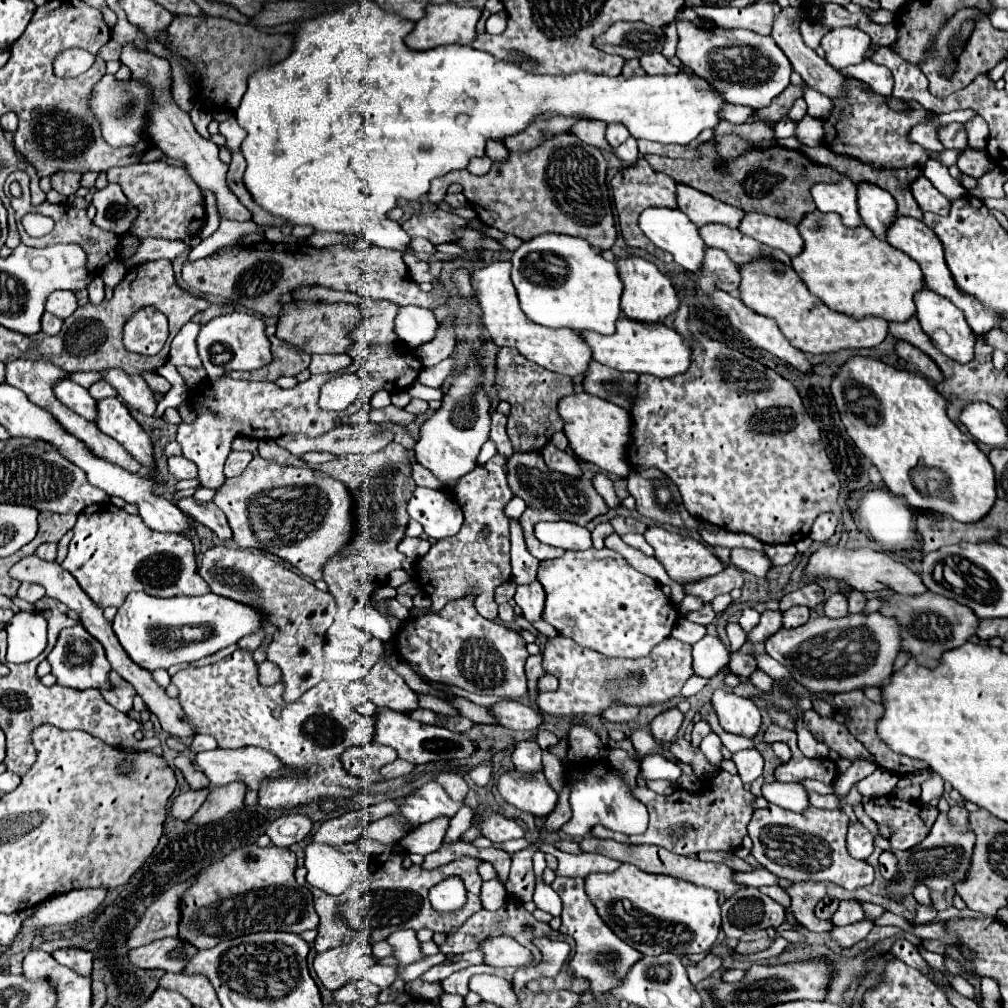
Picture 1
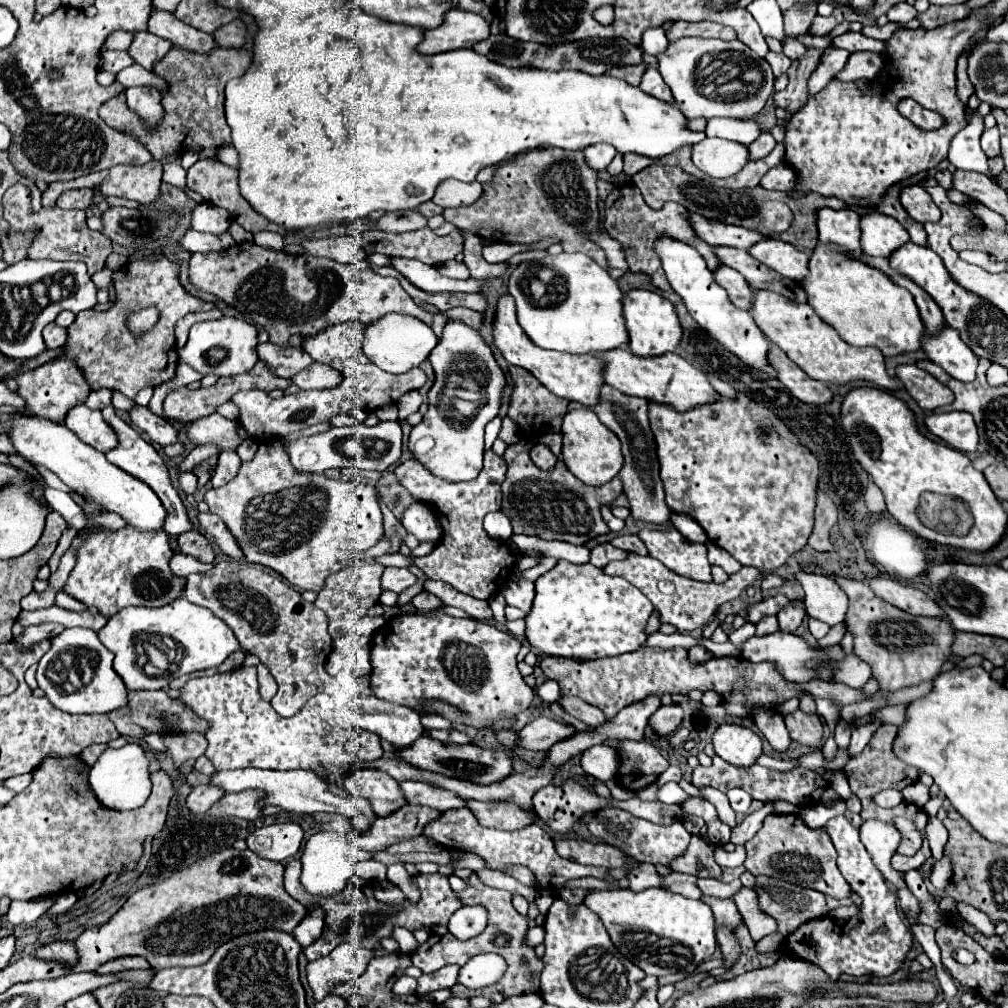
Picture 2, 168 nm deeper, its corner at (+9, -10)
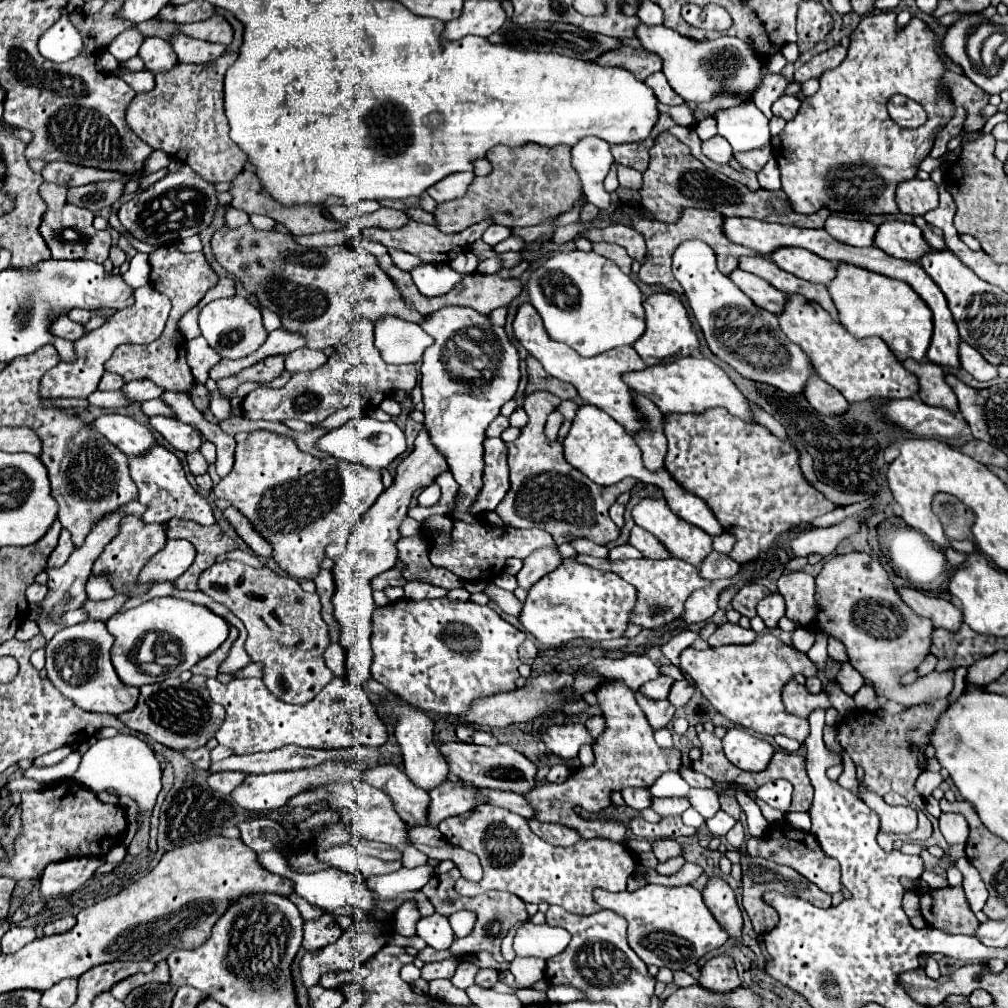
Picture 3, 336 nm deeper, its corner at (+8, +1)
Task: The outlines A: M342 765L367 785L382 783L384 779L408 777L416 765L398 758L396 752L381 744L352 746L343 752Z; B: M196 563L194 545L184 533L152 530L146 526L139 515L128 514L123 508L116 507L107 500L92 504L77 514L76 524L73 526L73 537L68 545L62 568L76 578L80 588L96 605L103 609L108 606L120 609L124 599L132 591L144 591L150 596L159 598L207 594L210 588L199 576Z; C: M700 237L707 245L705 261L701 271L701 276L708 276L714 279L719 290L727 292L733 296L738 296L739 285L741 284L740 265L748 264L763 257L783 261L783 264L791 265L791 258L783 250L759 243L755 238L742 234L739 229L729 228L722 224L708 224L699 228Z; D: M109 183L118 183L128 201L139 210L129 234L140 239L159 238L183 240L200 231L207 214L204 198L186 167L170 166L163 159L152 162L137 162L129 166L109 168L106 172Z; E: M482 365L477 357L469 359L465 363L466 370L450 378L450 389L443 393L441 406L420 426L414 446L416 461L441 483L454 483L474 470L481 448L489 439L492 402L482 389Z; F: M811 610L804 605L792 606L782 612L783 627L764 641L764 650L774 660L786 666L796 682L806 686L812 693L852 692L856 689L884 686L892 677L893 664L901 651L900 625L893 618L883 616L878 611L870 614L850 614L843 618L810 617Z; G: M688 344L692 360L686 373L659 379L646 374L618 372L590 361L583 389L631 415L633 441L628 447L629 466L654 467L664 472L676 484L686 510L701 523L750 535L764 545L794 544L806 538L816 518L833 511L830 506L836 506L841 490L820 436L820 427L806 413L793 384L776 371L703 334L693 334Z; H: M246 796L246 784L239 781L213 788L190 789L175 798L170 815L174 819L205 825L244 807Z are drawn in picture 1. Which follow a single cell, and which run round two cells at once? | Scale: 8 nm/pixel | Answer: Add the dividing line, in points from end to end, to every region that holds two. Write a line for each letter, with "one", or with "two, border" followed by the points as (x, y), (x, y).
A: two, border (398, 758), (394, 758), (380, 770), (384, 778)
B: one
C: two, border (707, 247), (718, 247), (739, 265)
D: one
E: one
F: two, border (810, 617), (796, 627), (783, 627)
G: two, border (639, 375), (637, 377), (636, 397), (631, 414)
H: two, border (212, 788), (201, 805), (189, 821)

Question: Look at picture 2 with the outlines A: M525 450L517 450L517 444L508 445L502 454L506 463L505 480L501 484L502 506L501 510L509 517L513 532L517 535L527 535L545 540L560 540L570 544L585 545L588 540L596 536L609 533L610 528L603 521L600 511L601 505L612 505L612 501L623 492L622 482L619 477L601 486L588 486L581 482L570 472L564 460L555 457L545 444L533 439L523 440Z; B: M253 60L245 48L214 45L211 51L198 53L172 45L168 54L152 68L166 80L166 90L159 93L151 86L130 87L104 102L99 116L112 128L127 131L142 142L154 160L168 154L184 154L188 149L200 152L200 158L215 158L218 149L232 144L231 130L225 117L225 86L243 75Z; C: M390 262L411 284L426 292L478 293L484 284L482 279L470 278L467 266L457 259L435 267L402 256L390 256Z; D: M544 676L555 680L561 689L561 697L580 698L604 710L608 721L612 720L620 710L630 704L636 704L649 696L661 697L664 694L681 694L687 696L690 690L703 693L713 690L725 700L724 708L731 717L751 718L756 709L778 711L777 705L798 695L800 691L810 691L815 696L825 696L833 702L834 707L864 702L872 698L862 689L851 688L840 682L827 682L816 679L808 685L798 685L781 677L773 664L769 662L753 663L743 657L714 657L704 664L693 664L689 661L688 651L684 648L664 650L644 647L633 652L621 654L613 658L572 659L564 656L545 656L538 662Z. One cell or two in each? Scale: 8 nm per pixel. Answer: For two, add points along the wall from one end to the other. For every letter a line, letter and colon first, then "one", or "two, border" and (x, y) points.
A: two, border (535, 441), (529, 449), (529, 457), (540, 469), (551, 470), (559, 458)
B: two, border (123, 91), (126, 105), (148, 132), (154, 132), (163, 119), (162, 93)
C: two, border (434, 268), (447, 277), (469, 278)
D: one

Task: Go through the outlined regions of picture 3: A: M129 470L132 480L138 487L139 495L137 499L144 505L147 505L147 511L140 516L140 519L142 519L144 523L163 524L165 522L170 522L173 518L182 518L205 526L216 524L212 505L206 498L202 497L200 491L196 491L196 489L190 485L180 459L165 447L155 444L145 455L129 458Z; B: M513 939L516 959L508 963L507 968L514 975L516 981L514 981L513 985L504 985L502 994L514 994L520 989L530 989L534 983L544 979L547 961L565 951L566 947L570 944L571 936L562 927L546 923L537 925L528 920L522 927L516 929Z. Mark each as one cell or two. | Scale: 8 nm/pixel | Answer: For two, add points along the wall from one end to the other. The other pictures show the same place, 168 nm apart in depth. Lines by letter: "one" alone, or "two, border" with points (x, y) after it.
A: one
B: two, border (516, 956), (535, 956), (542, 958), (546, 962)

